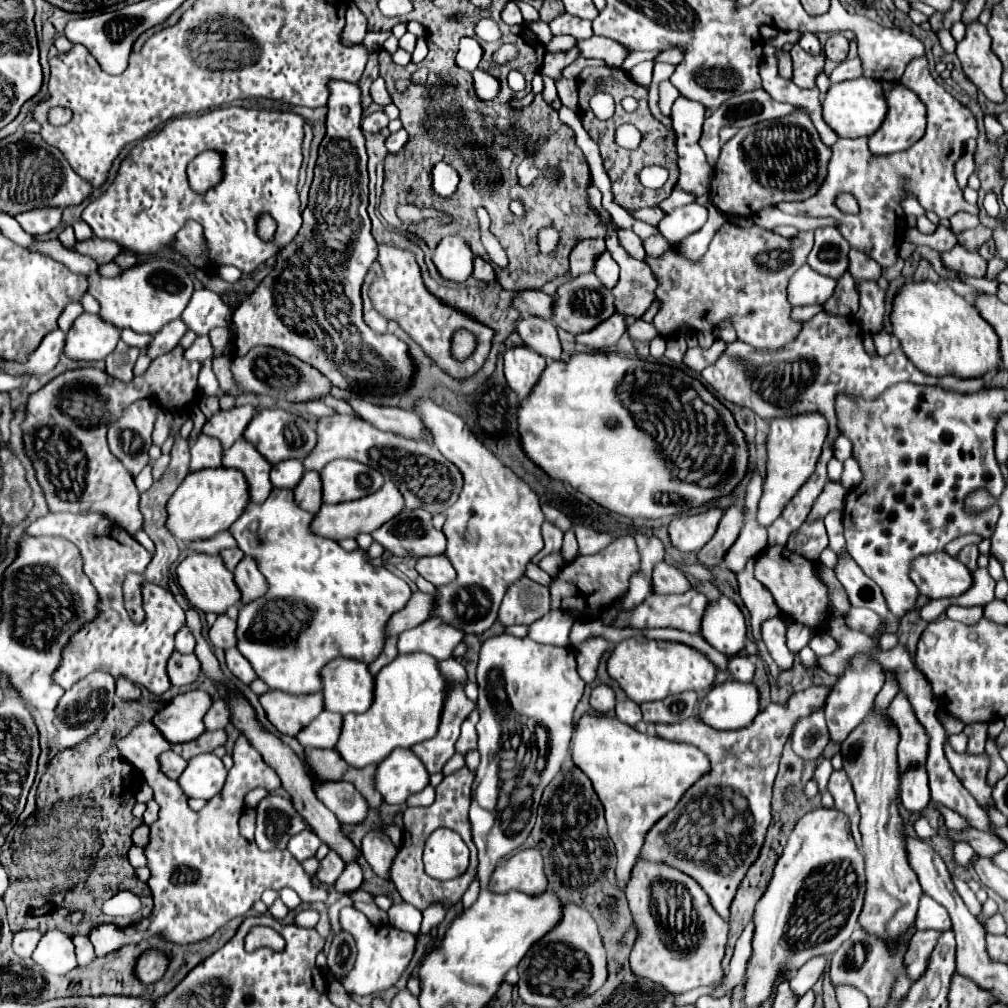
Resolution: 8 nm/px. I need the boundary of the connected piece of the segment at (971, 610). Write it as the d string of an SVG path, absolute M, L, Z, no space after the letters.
M948 606L946 616L962 624L974 624L982 618L982 606Z

